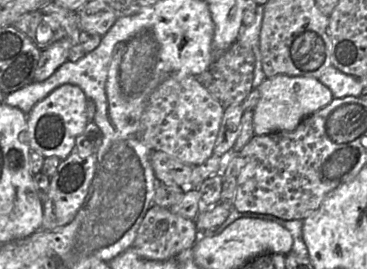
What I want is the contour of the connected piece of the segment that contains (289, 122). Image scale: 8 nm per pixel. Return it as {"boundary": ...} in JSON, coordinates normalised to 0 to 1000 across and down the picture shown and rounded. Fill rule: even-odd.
{"boundary":[[[763,275],[722,290],[700,331],[708,364],[689,405],[689,487],[692,502],[703,506],[757,487],[798,487],[831,435],[907,372],[899,331],[853,286]]]}

